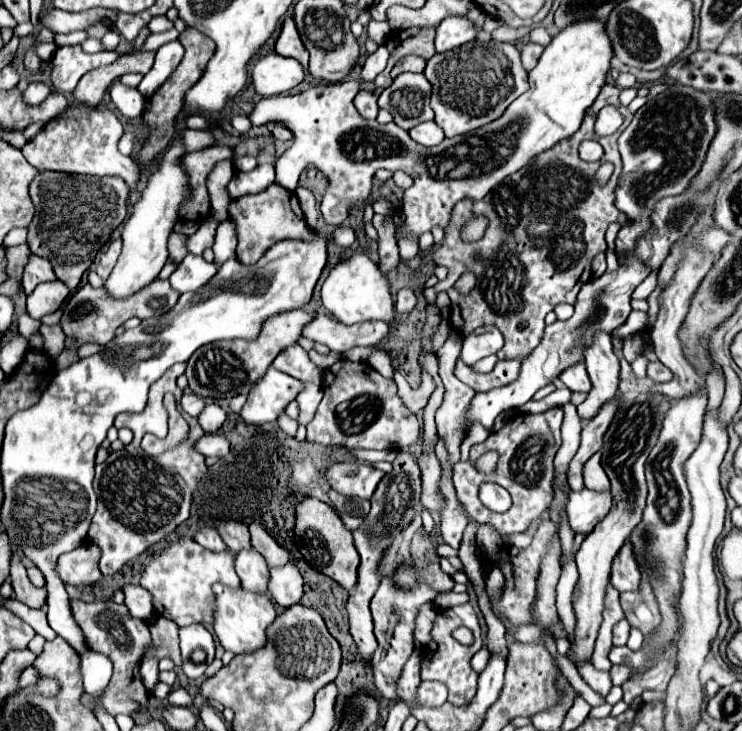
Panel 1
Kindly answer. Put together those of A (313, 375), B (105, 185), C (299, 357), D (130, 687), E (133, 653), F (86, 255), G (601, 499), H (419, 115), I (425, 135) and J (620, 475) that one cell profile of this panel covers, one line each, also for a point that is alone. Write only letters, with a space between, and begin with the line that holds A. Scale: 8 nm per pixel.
A C
B F
D E
G
H
I
J

